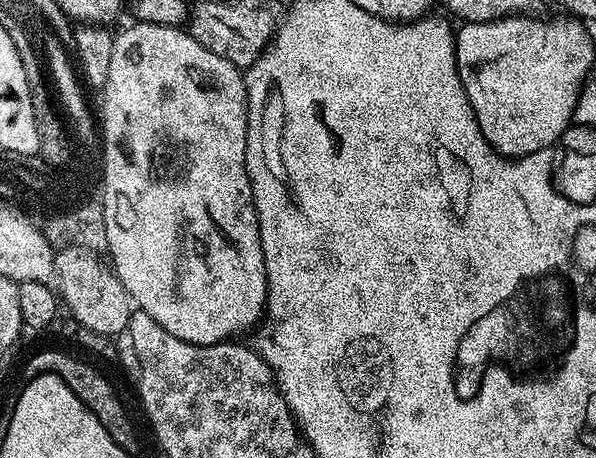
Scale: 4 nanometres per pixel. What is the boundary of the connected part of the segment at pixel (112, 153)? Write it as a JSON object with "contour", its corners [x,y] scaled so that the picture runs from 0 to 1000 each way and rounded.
{"contour":[[[228,48],[221,52],[216,66],[208,66],[203,74],[196,72],[191,81],[191,116],[185,131],[185,166],[178,166],[178,183],[171,190],[174,205],[174,279],[171,271],[171,325],[176,354],[181,365],[174,371],[174,459],[176,459],[176,502],[181,541],[180,561],[185,566],[185,579],[195,598],[205,611],[205,620],[211,629],[216,651],[233,675],[245,679],[252,690],[258,690],[258,699],[265,699],[265,707],[272,707],[272,716],[279,716],[279,725],[285,725],[285,734],[299,734],[299,742],[312,742],[319,751],[332,751],[334,755],[357,755],[361,747],[381,747],[394,740],[396,729],[409,729],[416,718],[421,723],[441,697],[450,666],[450,614],[446,611],[446,576],[443,574],[443,552],[440,550],[440,524],[436,522],[436,500],[433,498],[433,472],[430,469],[430,448],[423,434],[423,395],[413,376],[413,297],[416,295],[416,203],[409,190],[409,162],[404,146],[386,140],[386,131],[372,131],[372,122],[366,122],[359,114],[352,114],[347,100],[332,96],[332,87],[326,87],[326,79],[315,72],[314,63],[294,57],[292,61],[279,61],[265,52],[245,52],[243,48]]]}

